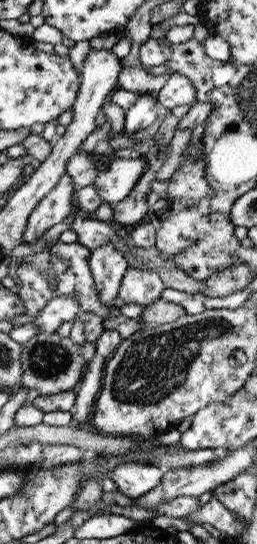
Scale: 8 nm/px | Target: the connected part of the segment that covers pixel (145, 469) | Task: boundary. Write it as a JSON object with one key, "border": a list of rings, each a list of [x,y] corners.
{"border":[[[135,461],[115,465],[114,469],[108,474],[108,478],[115,483],[116,490],[121,494],[135,499],[149,492],[151,489],[154,489],[155,486],[159,484],[162,473],[163,469],[159,466],[152,465],[151,463]]]}

